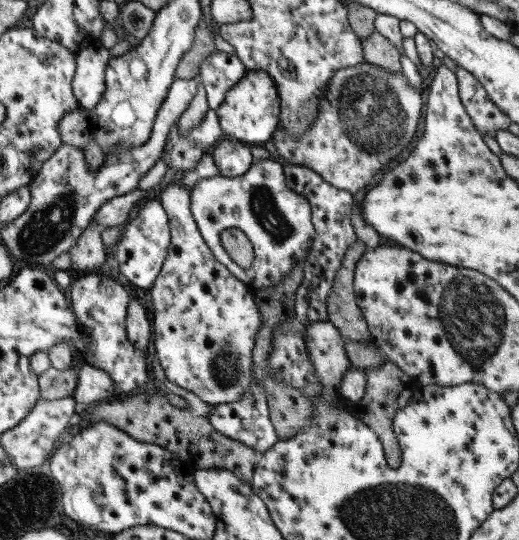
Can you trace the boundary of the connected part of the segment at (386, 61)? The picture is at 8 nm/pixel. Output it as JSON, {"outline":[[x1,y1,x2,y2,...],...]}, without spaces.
{"outline":[[377,31,371,32,365,40,361,41,362,55,364,60,373,64,373,66,379,66,387,72,393,72,393,74,400,74,400,53,389,40,383,38]]}

